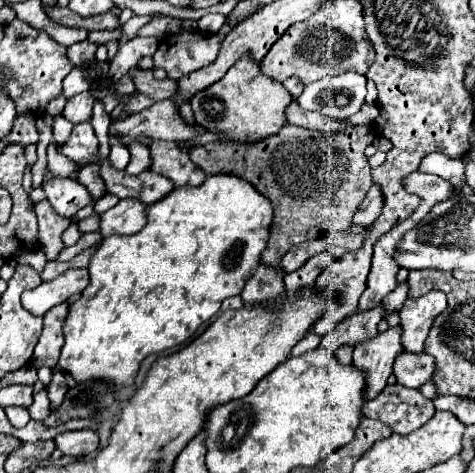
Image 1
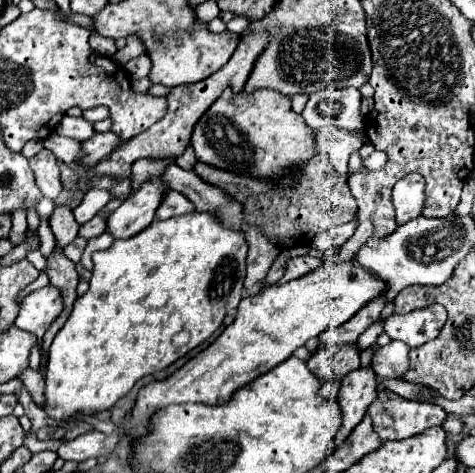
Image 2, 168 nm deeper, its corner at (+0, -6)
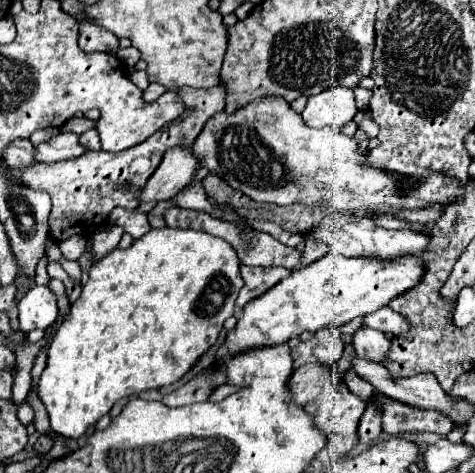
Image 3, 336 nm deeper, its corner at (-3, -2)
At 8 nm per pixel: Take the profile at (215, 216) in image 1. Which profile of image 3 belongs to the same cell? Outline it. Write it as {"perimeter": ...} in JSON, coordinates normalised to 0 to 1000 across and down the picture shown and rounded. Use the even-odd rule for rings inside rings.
{"perimeter":[[[379,482],[316,486],[269,529],[244,524],[198,554],[168,630],[97,740],[101,761],[80,808],[80,841],[105,879],[109,909],[160,930],[253,841],[375,808],[446,736],[472,677],[493,664],[493,638],[509,609],[501,567],[505,550],[480,512],[434,490]]]}

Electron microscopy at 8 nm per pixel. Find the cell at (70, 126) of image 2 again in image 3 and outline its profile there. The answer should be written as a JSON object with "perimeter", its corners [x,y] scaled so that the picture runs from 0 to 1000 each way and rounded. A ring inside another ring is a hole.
{"perimeter":[[[198,271],[185,275],[185,279],[177,279],[177,283],[168,283],[168,304],[177,304],[181,317],[202,317],[202,321],[215,317],[211,296],[206,296],[206,283],[202,283]]]}

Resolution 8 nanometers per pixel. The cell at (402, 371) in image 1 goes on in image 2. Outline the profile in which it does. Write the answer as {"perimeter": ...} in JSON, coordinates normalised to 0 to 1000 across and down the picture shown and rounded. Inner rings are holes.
{"perimeter":[[[819,723],[815,732],[798,732],[781,770],[794,774],[798,799],[848,799],[848,791],[865,778],[861,732],[848,723]]]}

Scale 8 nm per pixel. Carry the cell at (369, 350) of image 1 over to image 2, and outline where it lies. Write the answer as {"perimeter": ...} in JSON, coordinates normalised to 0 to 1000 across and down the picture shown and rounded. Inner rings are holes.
{"perimeter":[[[781,770],[768,778],[743,782],[722,799],[714,841],[709,841],[722,871],[722,896],[718,896],[718,909],[709,913],[709,943],[760,892],[777,854],[789,841],[794,841],[794,791]]]}

